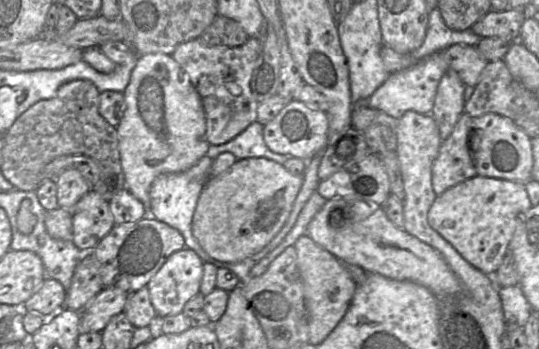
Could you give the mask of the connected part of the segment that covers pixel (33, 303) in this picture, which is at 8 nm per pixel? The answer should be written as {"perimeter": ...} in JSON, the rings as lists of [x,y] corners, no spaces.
{"perimeter":[[[45,278],[39,290],[22,306],[22,311],[37,313],[49,318],[64,308],[66,291],[62,284],[52,278]]]}

